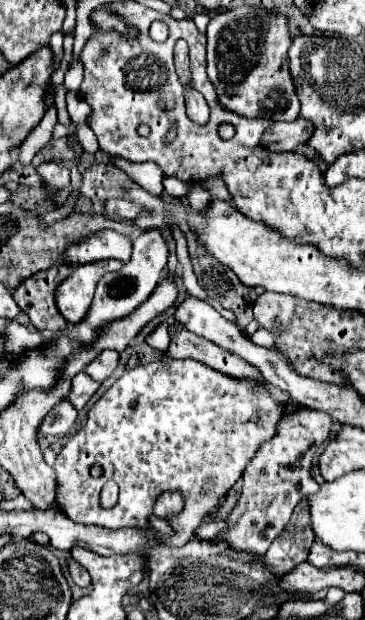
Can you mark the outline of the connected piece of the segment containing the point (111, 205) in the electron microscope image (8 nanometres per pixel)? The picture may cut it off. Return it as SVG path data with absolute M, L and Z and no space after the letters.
M109 199L105 203L105 211L109 217L117 217L123 221L133 221L141 213L141 205L135 205L125 199Z

